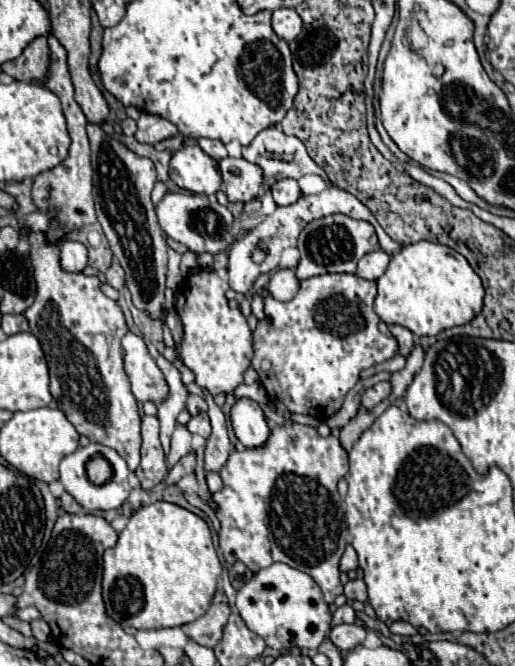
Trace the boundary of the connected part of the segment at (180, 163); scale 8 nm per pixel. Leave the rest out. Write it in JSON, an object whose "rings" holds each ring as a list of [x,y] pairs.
{"rings":[[[183,145],[169,161],[169,179],[191,193],[215,195],[221,187],[217,161],[199,145]]]}

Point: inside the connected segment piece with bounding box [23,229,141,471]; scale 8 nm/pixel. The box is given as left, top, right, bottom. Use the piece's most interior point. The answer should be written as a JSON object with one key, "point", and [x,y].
{"point":[80,330]}

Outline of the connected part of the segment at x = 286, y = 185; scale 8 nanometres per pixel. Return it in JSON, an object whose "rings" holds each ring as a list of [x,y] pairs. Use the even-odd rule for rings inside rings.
{"rings":[[[281,179],[271,187],[271,195],[277,205],[287,207],[301,197],[301,191],[299,191],[299,185],[295,179]]]}

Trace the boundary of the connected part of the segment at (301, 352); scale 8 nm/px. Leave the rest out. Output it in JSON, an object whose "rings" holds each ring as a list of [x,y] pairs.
{"rings":[[[327,273],[303,279],[295,299],[287,303],[277,301],[271,295],[265,297],[265,313],[271,317],[271,323],[259,321],[253,331],[255,357],[251,365],[273,403],[281,401],[291,413],[303,413],[325,421],[341,409],[347,391],[355,387],[363,369],[383,363],[399,351],[389,327],[373,311],[375,295],[375,281],[365,281],[349,273]]]}

